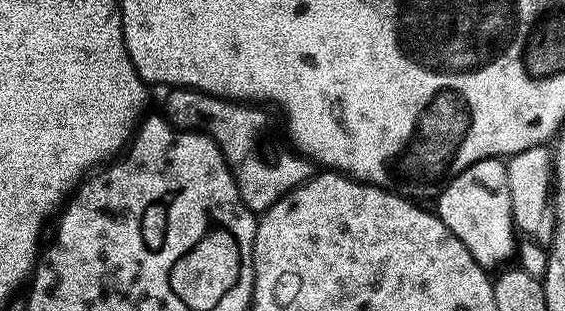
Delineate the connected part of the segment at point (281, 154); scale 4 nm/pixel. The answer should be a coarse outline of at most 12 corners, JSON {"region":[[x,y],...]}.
{"region":[[172,86],[165,114],[202,129],[262,213],[312,160],[251,101]]}

